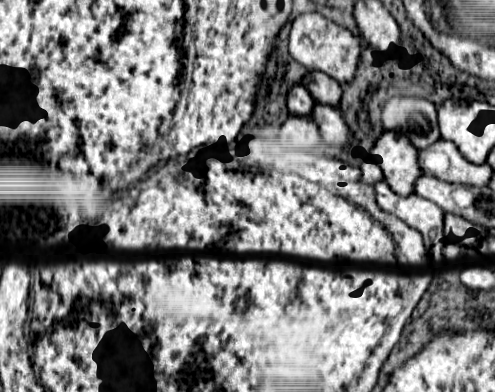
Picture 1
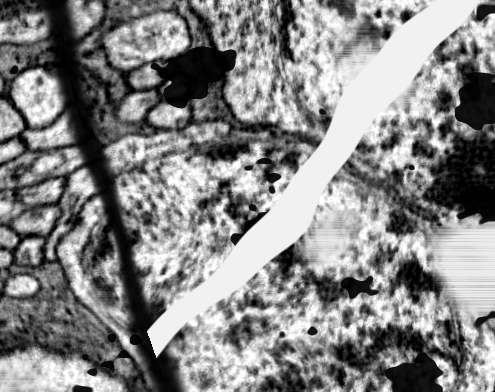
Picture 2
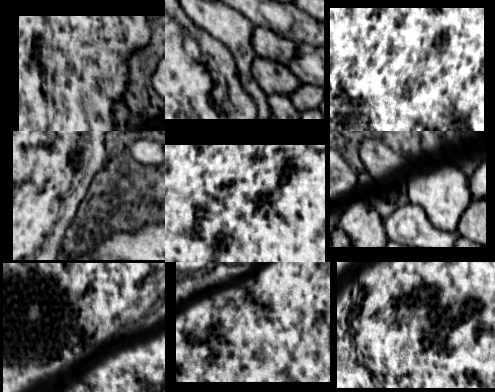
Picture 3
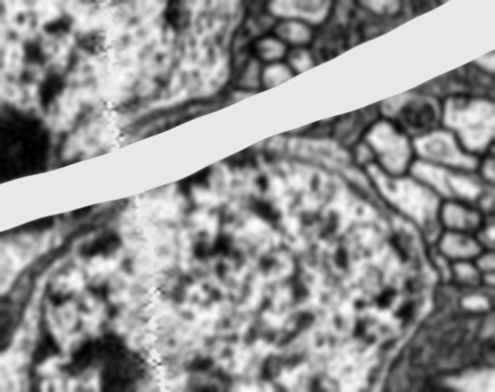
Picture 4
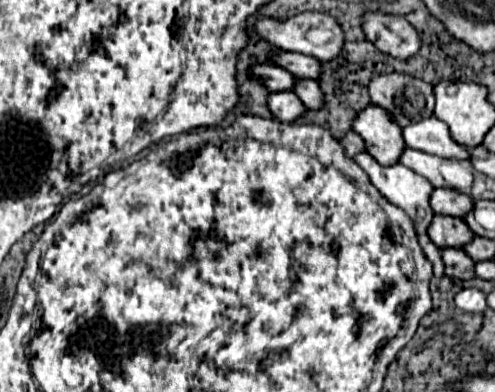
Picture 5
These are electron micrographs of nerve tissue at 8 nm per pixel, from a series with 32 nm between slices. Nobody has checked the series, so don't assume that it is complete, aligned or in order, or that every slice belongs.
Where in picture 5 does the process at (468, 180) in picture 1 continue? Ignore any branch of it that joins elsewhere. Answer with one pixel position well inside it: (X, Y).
(432, 136)

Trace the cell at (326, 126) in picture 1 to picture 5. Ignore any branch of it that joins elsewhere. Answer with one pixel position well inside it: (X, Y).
(307, 89)

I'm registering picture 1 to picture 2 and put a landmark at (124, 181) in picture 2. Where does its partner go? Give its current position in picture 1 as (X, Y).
(338, 203)

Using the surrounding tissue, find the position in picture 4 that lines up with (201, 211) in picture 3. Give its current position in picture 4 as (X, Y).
(32, 52)

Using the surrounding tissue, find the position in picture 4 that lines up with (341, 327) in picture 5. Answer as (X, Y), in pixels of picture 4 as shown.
(345, 332)

